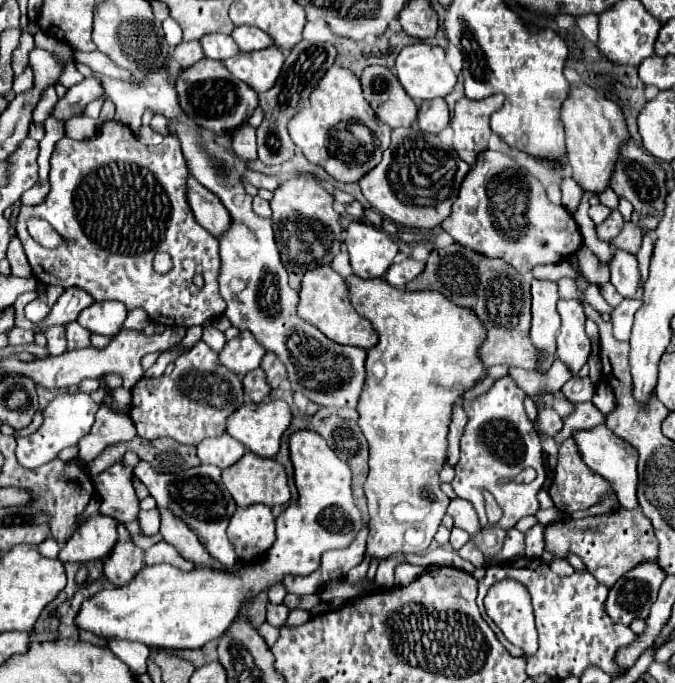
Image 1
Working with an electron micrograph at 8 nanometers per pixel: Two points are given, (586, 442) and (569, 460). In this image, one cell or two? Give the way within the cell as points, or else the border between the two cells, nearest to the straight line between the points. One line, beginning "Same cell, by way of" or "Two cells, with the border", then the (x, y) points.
Two cells, with the border (571, 438), (574, 439), (583, 462), (593, 472), (596, 472), (606, 481), (612, 483), (614, 492)

